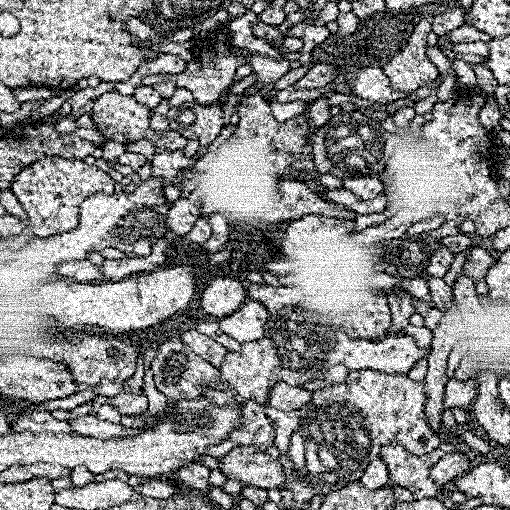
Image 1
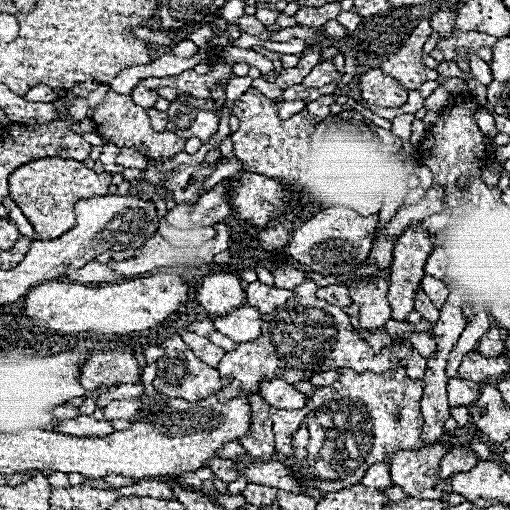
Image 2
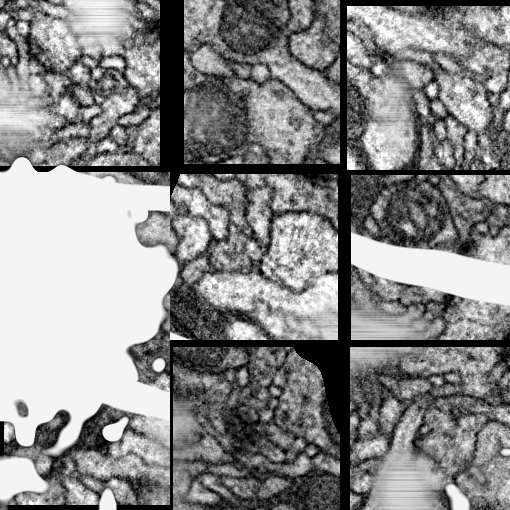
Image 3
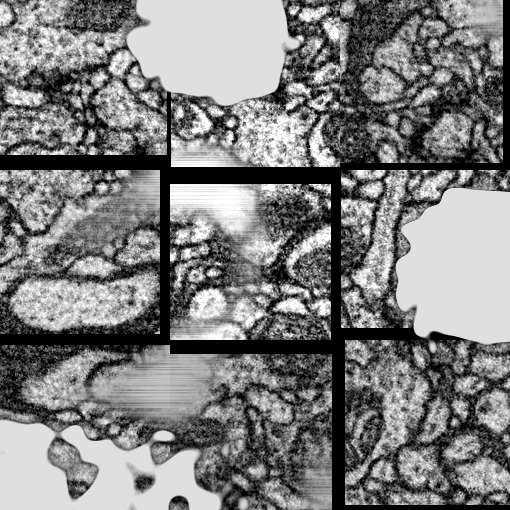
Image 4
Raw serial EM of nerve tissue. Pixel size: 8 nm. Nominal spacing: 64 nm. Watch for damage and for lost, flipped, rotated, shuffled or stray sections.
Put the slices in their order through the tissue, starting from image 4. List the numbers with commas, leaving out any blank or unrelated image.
4, 2, 1, 3

